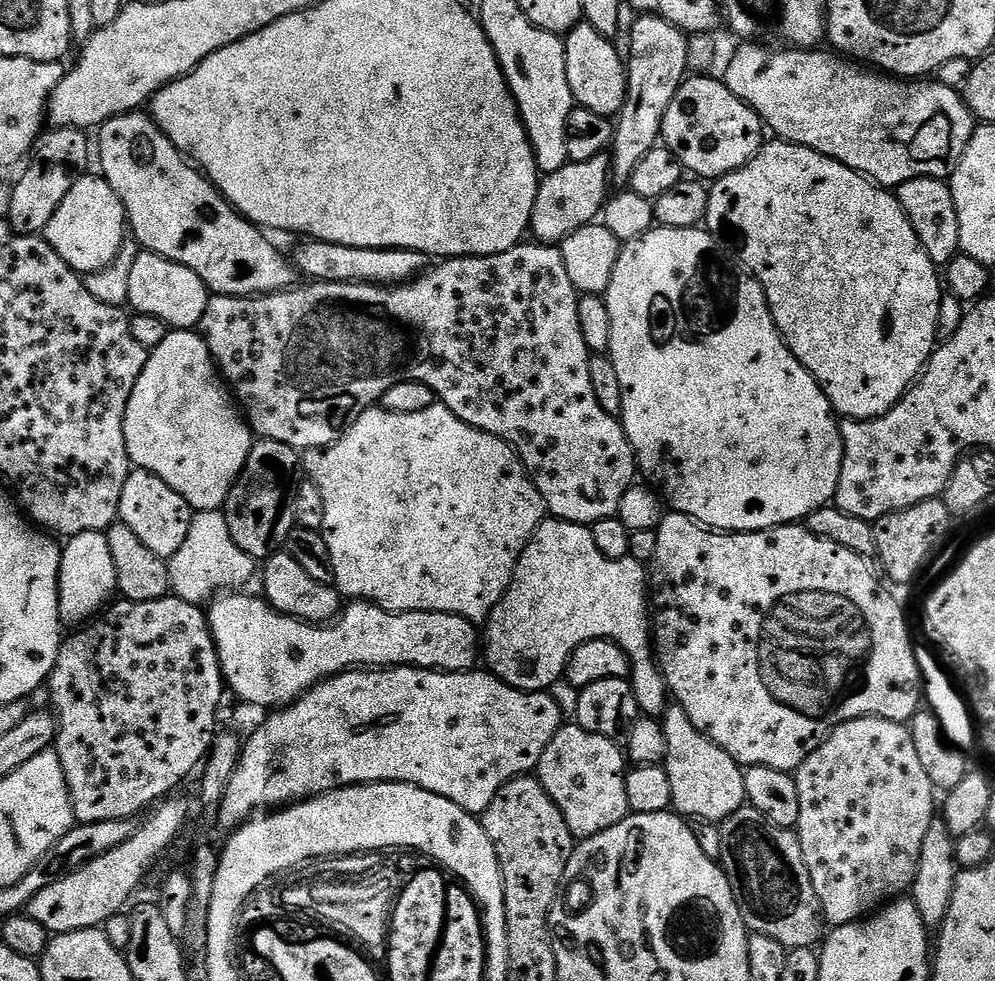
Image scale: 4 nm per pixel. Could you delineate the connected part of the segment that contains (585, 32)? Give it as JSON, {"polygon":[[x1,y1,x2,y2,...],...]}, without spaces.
{"polygon":[[586,22,577,24,563,37,563,42,566,50,566,78,570,82,573,101,599,116,619,116,628,89,628,69,621,49,619,52,609,37,598,34,598,30]]}

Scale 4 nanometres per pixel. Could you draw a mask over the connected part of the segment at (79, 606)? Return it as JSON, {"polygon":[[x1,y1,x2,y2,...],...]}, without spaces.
{"polygon":[[86,531,71,537,63,547,60,558,59,618,69,628,91,621,117,591,117,571,110,554,108,537,104,532]]}

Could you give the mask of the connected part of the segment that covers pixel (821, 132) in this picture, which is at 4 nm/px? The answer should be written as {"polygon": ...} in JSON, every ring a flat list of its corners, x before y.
{"polygon":[[744,42,739,45,741,48,732,56,723,73,722,79,727,88,730,89,737,98,750,105,757,112,761,121,769,129,776,131,775,135,781,140,788,141,789,144,805,144,807,148,818,150,823,156,834,158,842,162,847,168,853,168,861,176,868,177,869,180,889,189,899,188,902,182,910,182,910,178,934,178,935,180,947,181,951,177,952,171,958,166,962,154,966,154,966,146,970,142,972,133,976,131,978,124,974,119,972,111,968,109,968,103,964,101,963,95,955,88,947,88,939,82,924,84,928,82,905,82,900,78,889,78,884,74,872,74,867,76,855,63,833,54,831,51,820,52,821,50,799,50,797,48,785,47,784,52,775,52,772,46,761,46,756,42]]}

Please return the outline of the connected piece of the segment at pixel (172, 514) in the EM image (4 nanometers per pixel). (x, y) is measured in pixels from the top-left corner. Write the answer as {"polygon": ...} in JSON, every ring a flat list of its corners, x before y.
{"polygon":[[143,470,129,471,126,486,122,486,120,495,119,523,130,526,130,530,138,534,141,542,148,549,154,550,154,554,161,556,165,562,168,562,181,549,182,542,186,541,193,515,194,509,188,505,186,498,170,490,170,486,162,482,162,478]]}

